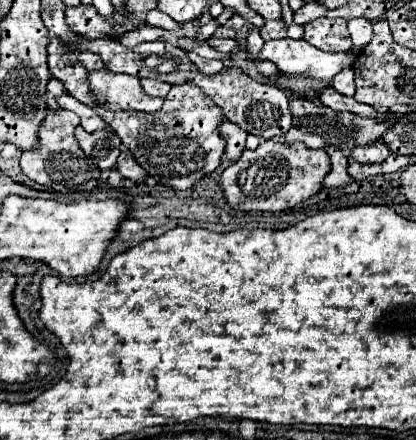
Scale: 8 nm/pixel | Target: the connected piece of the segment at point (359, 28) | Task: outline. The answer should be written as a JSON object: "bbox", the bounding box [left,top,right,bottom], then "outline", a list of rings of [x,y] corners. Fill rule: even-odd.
{"bbox":[348,18,372,52],"outline":[[[354,18],[348,22],[348,30],[354,42],[354,50],[362,52],[366,44],[372,40],[372,22],[366,18]]]}

